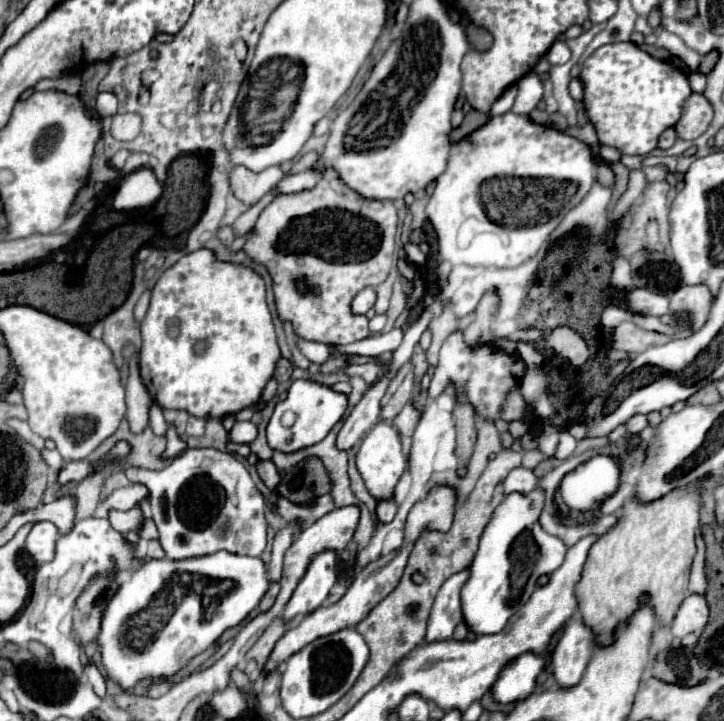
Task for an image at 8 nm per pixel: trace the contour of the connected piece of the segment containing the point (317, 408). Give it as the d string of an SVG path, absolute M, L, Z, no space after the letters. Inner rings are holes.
M295 380L289 388L287 398L283 402L277 402L277 406L275 406L275 412L273 412L269 426L267 426L267 442L273 450L285 452L285 454L313 446L329 434L329 430L335 426L337 420L341 420L345 410L347 410L347 396L345 394L339 394L339 392L331 390L329 386L313 384L309 380ZM283 414L295 414L295 420L291 426L285 426L281 422Z

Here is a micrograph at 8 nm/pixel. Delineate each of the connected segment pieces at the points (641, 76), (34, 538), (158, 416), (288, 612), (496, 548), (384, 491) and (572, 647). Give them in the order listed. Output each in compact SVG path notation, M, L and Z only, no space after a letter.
M613 42L603 46L597 54L597 62L599 64L595 66L595 52L593 52L583 62L580 79L584 86L585 112L597 130L599 142L603 146L613 146L621 150L621 154L639 154L639 156L649 154L651 150L657 148L657 140L661 132L675 126L675 122L679 120L683 102L691 94L689 80L677 68L649 56L645 50L641 50L633 42Z
M39 522L31 528L31 532L25 540L25 550L37 562L49 562L53 558L57 536L59 534L57 534L57 528L53 522Z
M151 404L151 408L149 408L149 426L151 426L151 430L155 432L155 434L159 434L159 436L163 436L165 434L165 428L167 428L167 424L165 424L165 416L163 416L163 408L159 406L159 404Z
M321 552L311 564L309 572L297 584L291 600L283 610L283 620L291 622L299 614L315 612L323 600L329 596L333 584L339 580L335 552Z
M533 492L529 496L521 496L521 494L507 496L499 504L499 508L493 512L491 522L483 530L483 536L479 540L479 550L471 562L471 576L461 590L463 620L465 620L467 628L475 634L497 634L499 630L503 630L507 620L531 598L535 584L537 584L537 578L543 574L555 572L563 564L567 548L561 538L547 534L539 526L537 518L541 512L541 502L535 502L535 500L537 500L537 492Z
M381 420L365 434L357 450L357 470L363 476L365 486L375 500L391 500L395 496L395 488L407 470L407 460L401 450L399 432L389 422Z
M573 616L553 650L551 668L559 686L573 686L581 680L591 654L595 652L595 634L583 626L581 616Z

